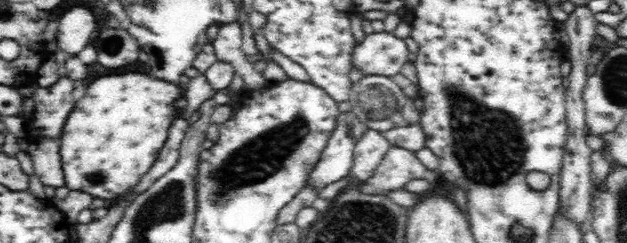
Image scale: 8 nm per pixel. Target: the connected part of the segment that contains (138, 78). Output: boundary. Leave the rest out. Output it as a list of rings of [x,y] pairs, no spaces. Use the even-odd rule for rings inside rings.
[[[123,73],[123,75],[107,75],[95,79],[85,97],[77,103],[71,117],[67,119],[63,139],[61,139],[61,155],[63,155],[63,169],[67,175],[69,189],[83,190],[94,197],[113,199],[125,195],[131,185],[135,185],[155,163],[159,151],[169,139],[169,131],[182,115],[177,101],[187,97],[187,87],[173,81],[157,79],[147,73]]]

